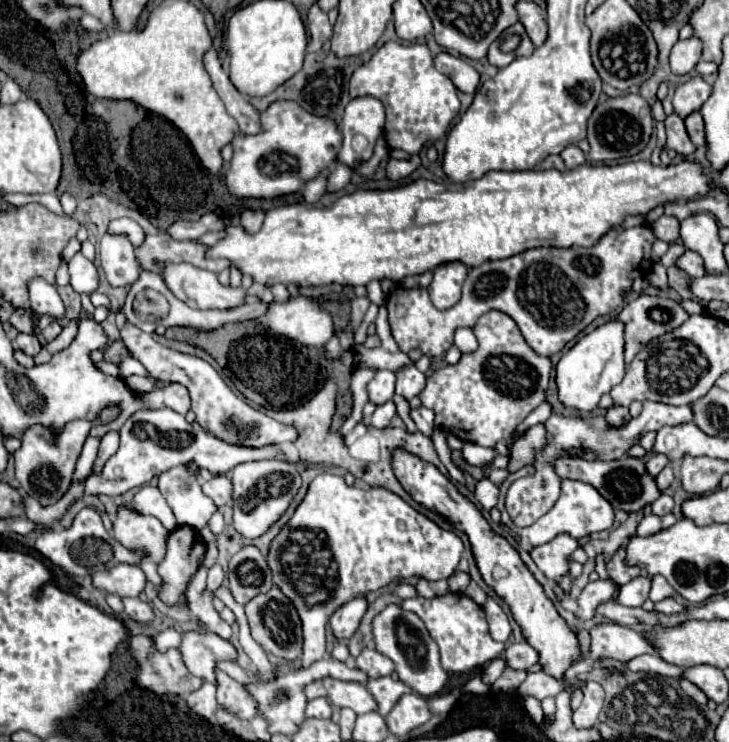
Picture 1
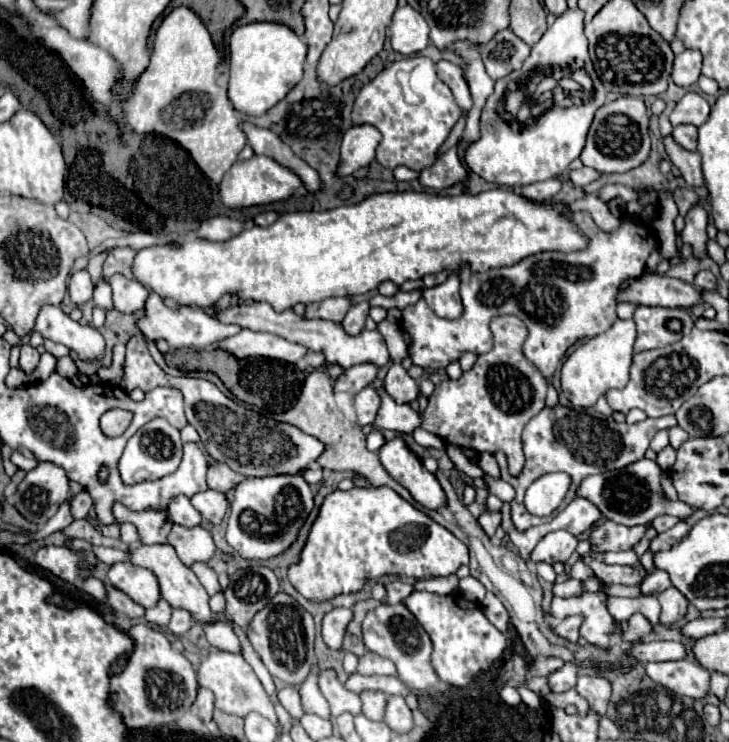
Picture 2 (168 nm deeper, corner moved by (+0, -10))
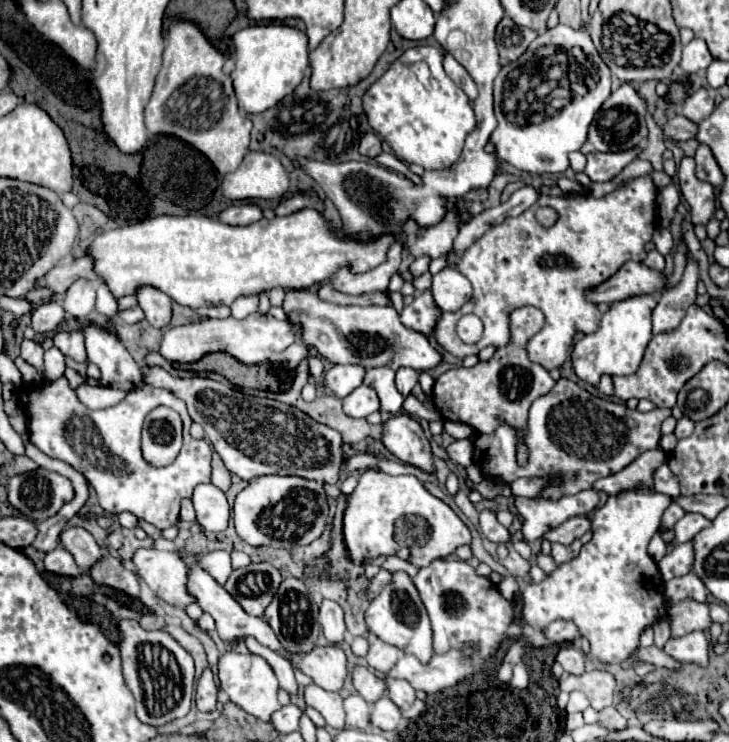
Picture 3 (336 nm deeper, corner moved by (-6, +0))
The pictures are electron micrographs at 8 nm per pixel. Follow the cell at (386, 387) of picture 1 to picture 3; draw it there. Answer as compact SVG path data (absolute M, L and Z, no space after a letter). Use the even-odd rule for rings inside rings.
M363 384L355 388L347 398L343 398L343 410L353 418L365 418L371 412L379 410L379 398L371 386Z

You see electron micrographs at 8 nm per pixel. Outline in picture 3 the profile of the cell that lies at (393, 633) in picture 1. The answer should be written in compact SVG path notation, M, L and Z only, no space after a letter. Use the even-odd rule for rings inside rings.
M395 572L393 582L387 584L383 592L371 600L365 612L365 624L377 638L381 638L387 644L397 646L405 654L413 654L415 658L419 658L419 662L431 660L433 648L431 648L429 616L417 594L417 588L413 586L411 578L405 572Z

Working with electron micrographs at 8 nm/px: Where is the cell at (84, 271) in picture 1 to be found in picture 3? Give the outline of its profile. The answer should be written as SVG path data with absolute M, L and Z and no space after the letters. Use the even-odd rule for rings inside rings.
M85 278L75 280L65 294L63 308L75 318L85 318L95 308L95 282Z

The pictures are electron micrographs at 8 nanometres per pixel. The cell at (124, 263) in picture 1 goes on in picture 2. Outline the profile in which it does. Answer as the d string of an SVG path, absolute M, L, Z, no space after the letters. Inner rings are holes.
M113 276L111 278L113 288L113 300L115 308L123 314L135 314L145 308L145 302L149 298L149 288L143 284L137 284L137 280L129 280L125 276Z

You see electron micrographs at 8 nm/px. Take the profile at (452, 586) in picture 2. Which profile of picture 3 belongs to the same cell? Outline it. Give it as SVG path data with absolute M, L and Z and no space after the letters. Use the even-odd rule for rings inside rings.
M395 555L388 556L383 563L382 568L385 568L391 572L404 571L411 578L413 578L418 572L417 567L407 561L401 560L398 556Z

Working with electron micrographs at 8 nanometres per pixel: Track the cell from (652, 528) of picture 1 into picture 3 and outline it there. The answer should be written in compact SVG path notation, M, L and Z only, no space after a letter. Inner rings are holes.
M685 514L677 524L675 524L675 538L673 538L673 542L669 542L667 544L667 552L671 552L677 544L683 544L683 542L689 542L699 530L703 530L703 528L707 528L711 524L711 520L707 520L705 516L701 516L701 514Z

